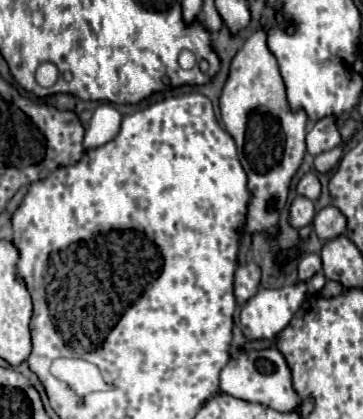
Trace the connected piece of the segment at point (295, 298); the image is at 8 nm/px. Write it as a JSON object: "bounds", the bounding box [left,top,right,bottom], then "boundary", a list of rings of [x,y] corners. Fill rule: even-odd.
{"bounds":[240,285,306,339],"boundary":[[[306,285],[260,289],[240,311],[240,327],[246,339],[274,339],[292,319],[306,297]]]}

